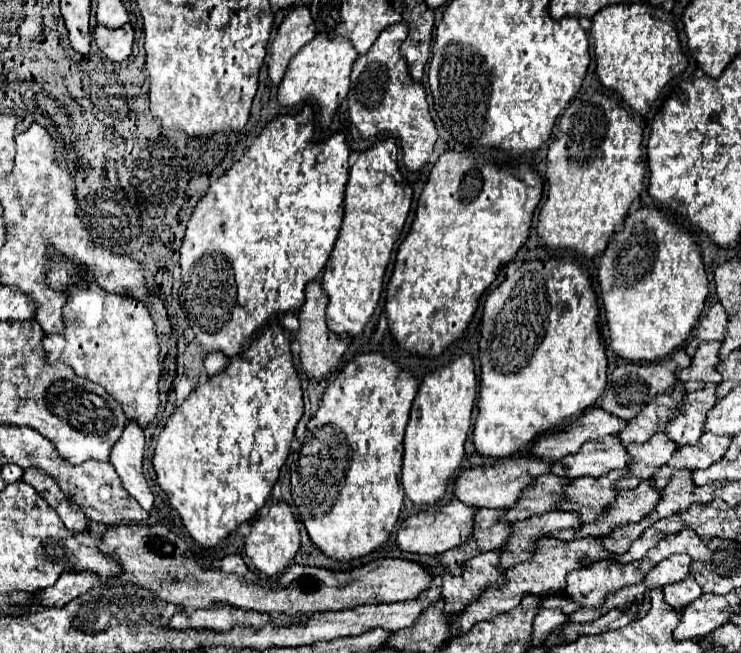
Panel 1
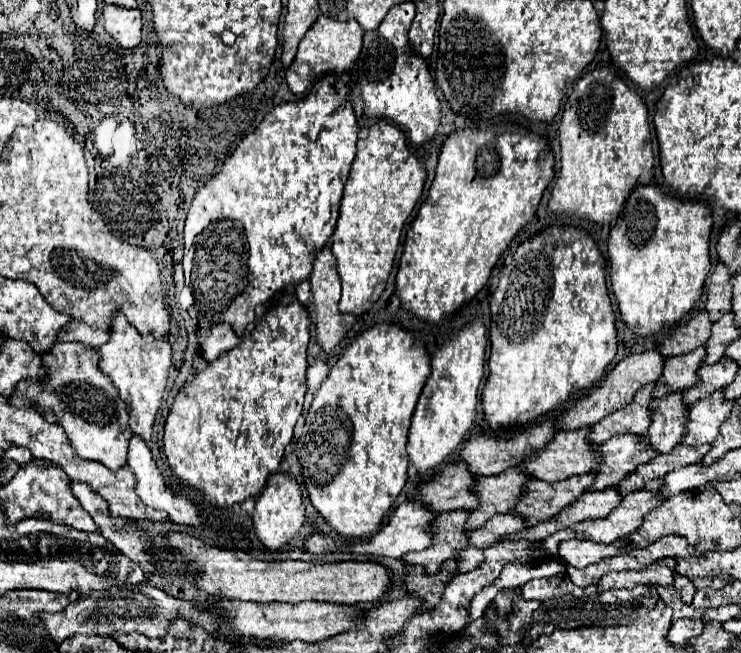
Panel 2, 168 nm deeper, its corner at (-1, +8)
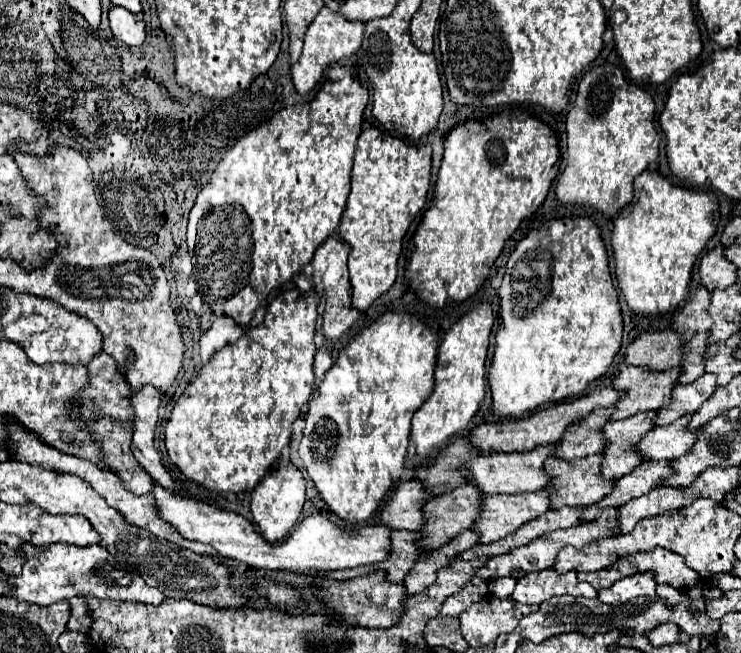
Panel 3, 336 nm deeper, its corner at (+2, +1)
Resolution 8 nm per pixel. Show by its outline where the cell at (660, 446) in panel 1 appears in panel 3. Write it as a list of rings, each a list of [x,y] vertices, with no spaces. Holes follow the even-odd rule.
[[[601,453],[593,457],[583,457],[583,459],[559,459],[559,457],[549,457],[545,461],[545,471],[553,477],[551,483],[551,503],[553,509],[559,507],[589,507],[599,503],[605,495],[609,495],[609,489],[613,489],[613,479],[601,477]]]

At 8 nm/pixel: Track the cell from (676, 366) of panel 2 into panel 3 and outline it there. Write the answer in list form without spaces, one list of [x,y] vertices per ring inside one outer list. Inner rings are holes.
[[[625,365],[619,369],[619,375],[613,379],[615,389],[625,389],[627,393],[615,405],[615,419],[627,419],[639,411],[661,409],[671,401],[671,389],[679,381],[681,369],[669,371],[651,371],[635,365]]]

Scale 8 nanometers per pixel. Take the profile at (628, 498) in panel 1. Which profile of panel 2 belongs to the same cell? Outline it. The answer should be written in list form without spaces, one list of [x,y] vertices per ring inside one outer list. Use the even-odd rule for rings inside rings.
[[[608,488],[602,492],[588,492],[580,496],[572,506],[564,508],[556,518],[550,518],[550,522],[560,522],[564,526],[570,526],[574,522],[584,522],[590,518],[604,518],[610,514],[618,504],[622,496],[616,492],[616,488]]]

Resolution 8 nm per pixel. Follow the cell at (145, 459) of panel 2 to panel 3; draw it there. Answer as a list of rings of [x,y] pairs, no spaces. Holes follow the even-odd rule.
[[[153,485],[151,495],[155,497],[155,507],[161,519],[165,519],[169,525],[173,525],[183,537],[191,541],[199,541],[205,545],[211,545],[219,555],[233,557],[237,561],[243,561],[251,567],[259,569],[281,569],[281,571],[339,571],[359,565],[373,565],[379,561],[385,561],[391,553],[391,531],[389,525],[363,525],[355,529],[339,529],[329,519],[321,517],[319,513],[305,517],[291,537],[283,543],[269,545],[257,531],[251,529],[251,523],[231,511],[215,509],[213,505],[207,505],[203,501],[187,499],[175,491],[163,489],[161,485]]]

